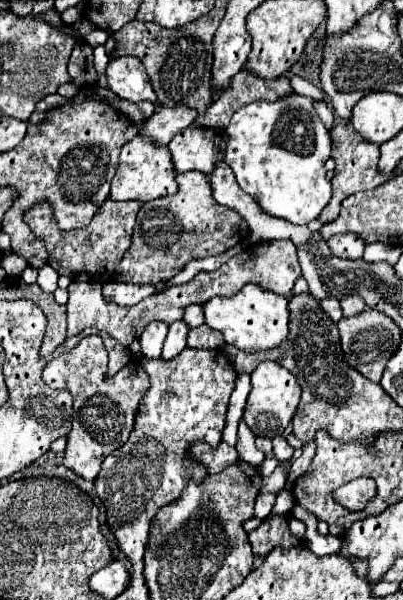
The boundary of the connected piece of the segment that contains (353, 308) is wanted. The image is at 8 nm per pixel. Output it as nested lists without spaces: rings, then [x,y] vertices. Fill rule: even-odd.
[[[348,295],[340,303],[342,303],[342,309],[344,309],[344,317],[358,315],[366,309],[366,303],[364,303],[364,299],[360,299],[360,295]]]

